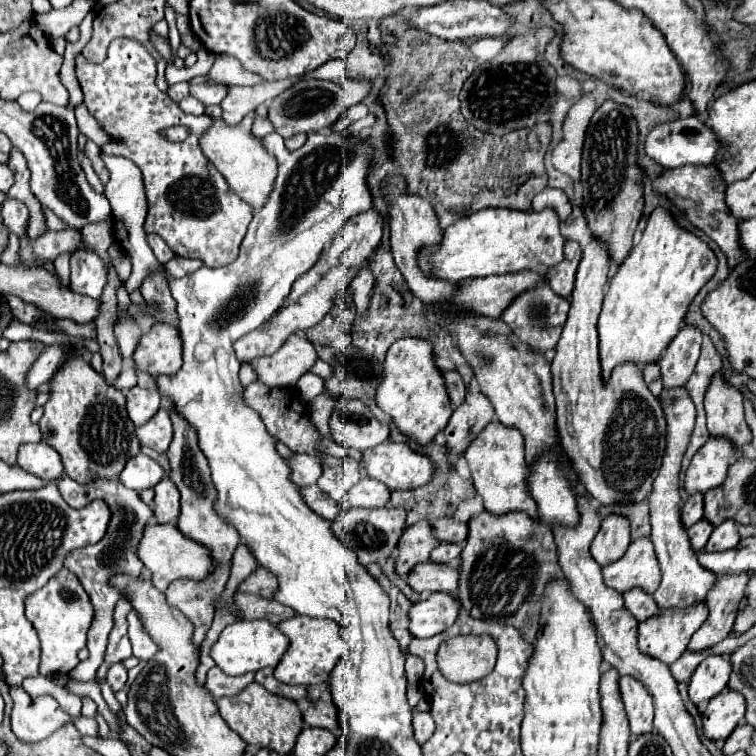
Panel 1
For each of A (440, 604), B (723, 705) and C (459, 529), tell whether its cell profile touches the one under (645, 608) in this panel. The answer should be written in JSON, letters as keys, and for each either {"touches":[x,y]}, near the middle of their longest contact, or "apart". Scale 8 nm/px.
{"A":"apart","B":"apart","C":"apart"}

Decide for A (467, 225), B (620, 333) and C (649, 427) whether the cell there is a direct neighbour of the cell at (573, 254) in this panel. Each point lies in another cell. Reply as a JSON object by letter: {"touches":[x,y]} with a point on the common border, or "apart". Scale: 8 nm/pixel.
{"A":{"touches":[560,261]},"B":"apart","C":{"touches":[576,273]}}

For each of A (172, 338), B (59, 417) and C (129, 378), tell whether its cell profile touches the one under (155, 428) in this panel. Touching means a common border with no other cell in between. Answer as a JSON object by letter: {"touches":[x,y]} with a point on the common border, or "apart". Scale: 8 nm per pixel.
{"A":"apart","B":{"touches":[137,436]},"C":"apart"}

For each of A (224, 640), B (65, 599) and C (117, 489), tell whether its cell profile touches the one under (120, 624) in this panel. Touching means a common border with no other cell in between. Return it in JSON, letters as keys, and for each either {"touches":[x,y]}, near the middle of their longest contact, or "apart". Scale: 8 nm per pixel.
{"A":"apart","B":"apart","C":{"touches":[107,638]}}

